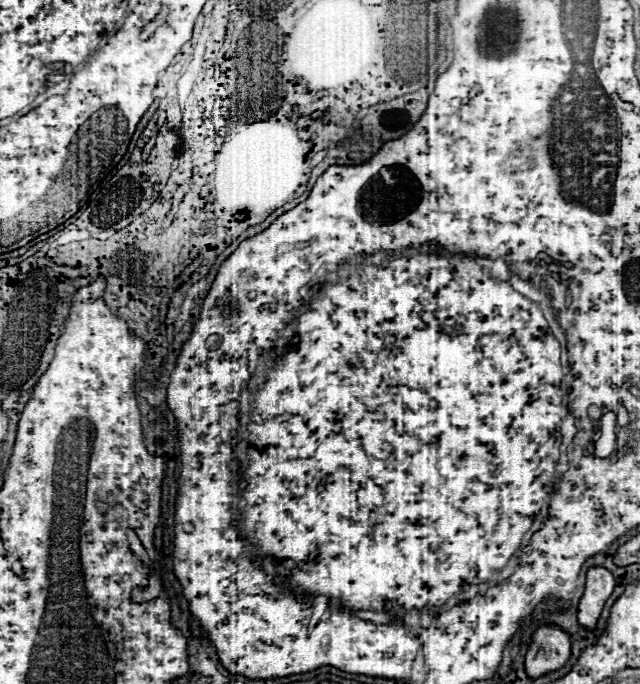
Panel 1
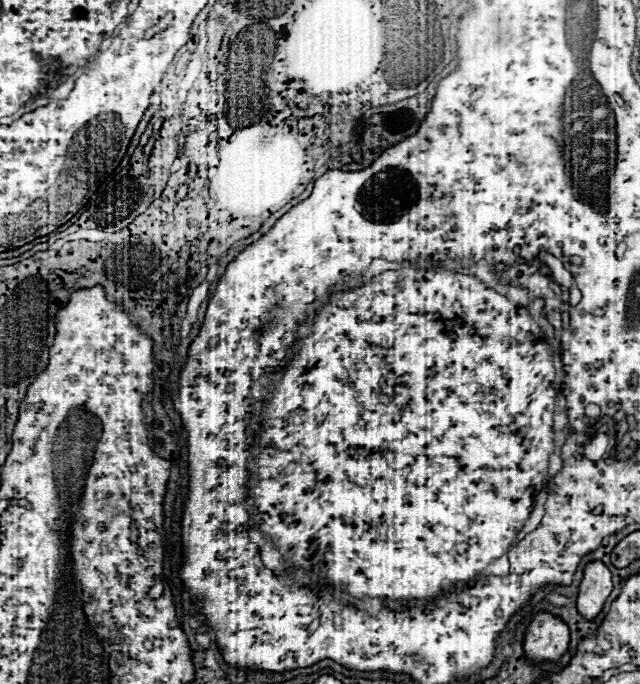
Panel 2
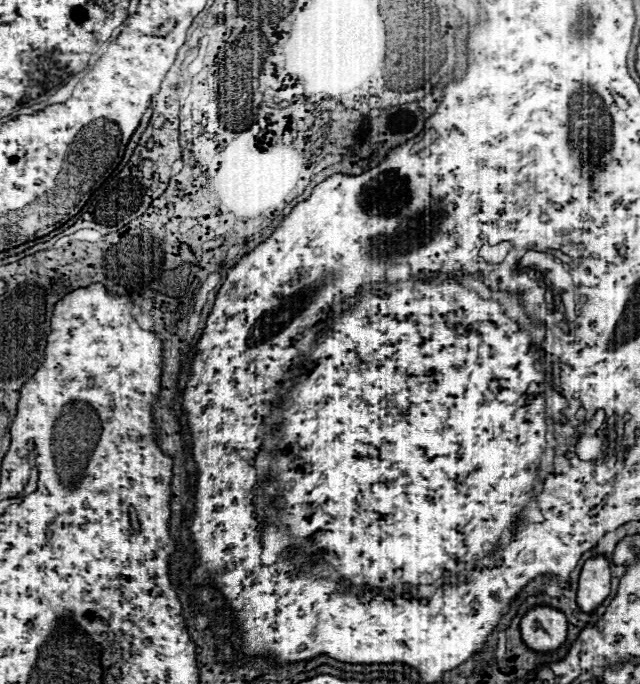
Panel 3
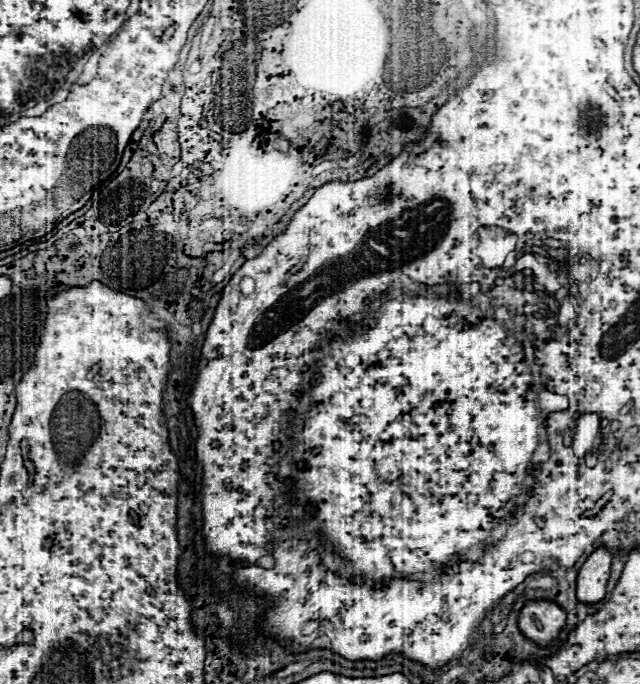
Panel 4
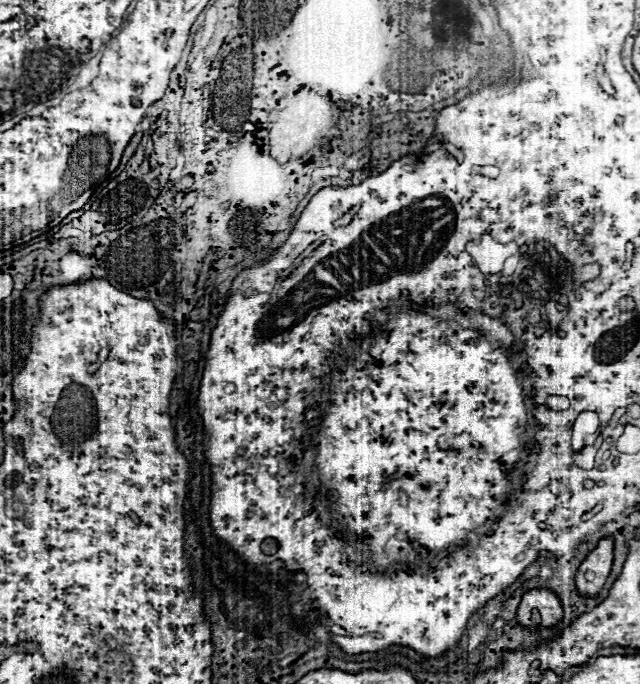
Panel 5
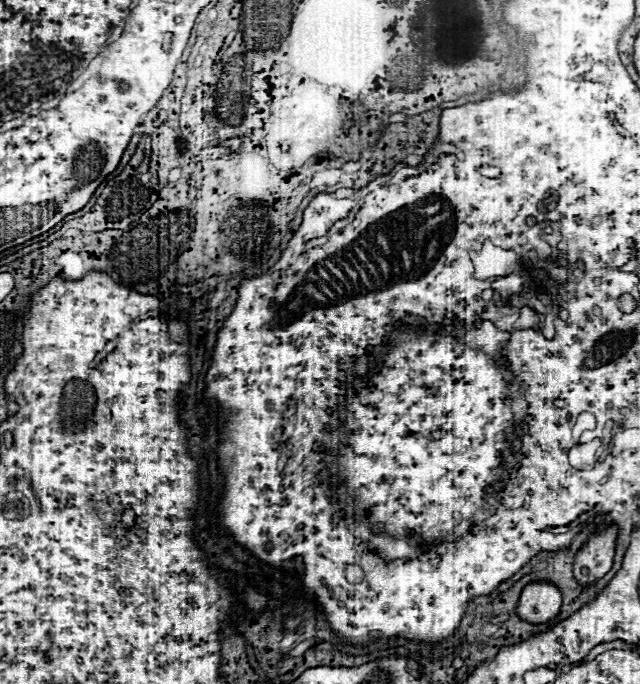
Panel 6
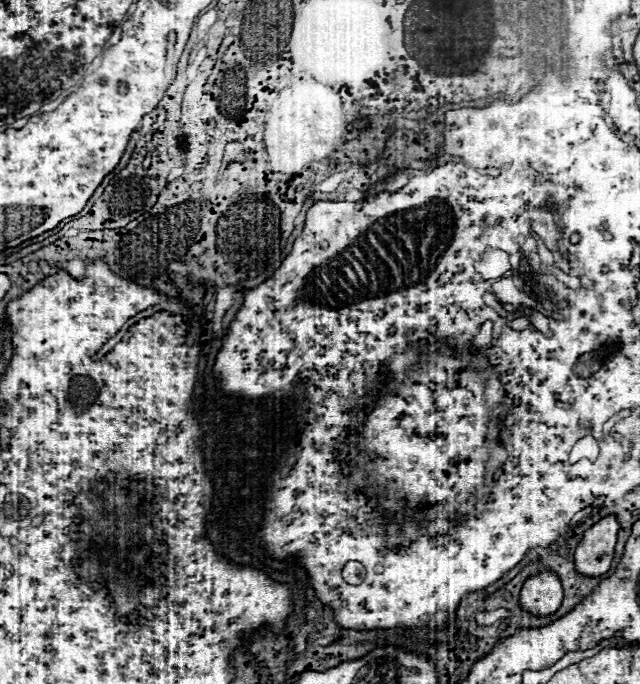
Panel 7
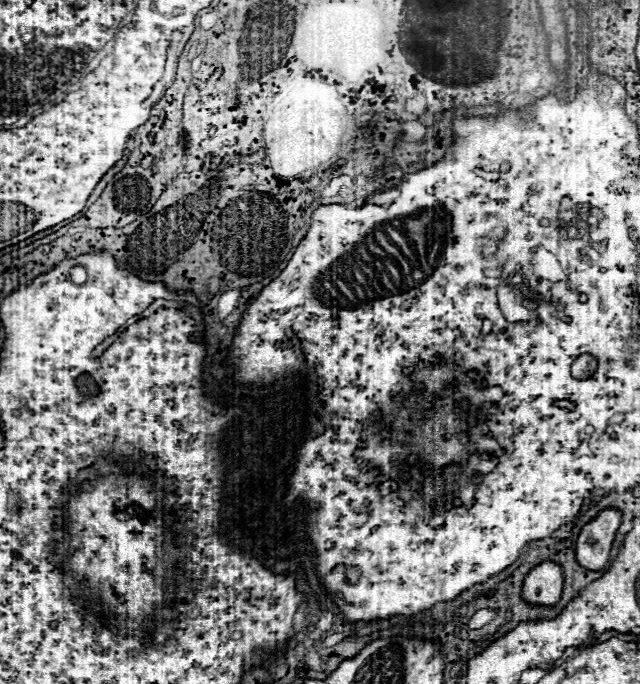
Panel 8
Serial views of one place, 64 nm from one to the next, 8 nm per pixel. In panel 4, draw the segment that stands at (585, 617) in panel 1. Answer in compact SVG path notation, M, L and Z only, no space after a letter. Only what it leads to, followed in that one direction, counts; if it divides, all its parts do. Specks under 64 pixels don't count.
M606 546L594 550L578 572L578 600L598 602L606 594L606 582L610 576L612 554Z

